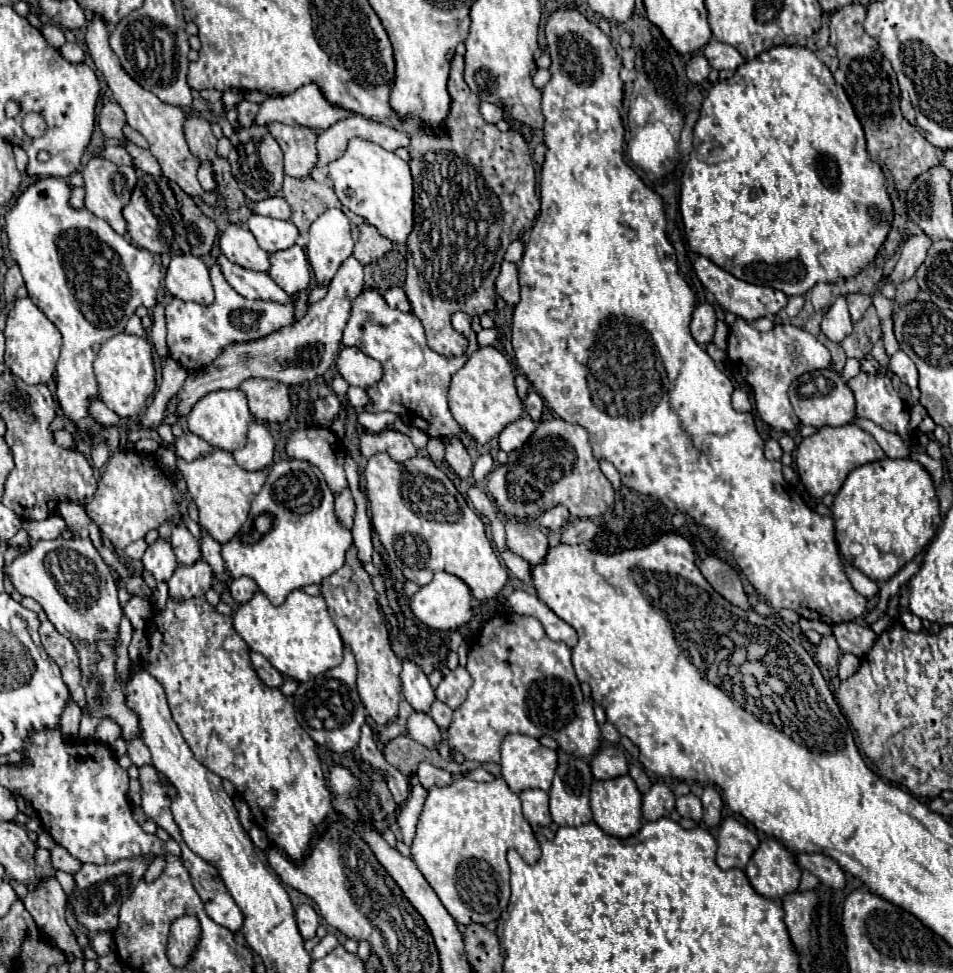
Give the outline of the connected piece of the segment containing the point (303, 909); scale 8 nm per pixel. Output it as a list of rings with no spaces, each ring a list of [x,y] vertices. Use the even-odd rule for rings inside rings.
[[[302,904],[296,910],[296,922],[298,922],[298,930],[302,934],[304,940],[310,940],[316,936],[316,928],[318,928],[318,914],[314,912],[312,906]]]

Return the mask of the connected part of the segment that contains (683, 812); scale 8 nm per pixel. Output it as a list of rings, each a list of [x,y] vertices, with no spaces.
[[[694,794],[680,796],[680,798],[676,798],[676,812],[680,816],[684,816],[684,818],[692,818],[692,820],[700,822],[700,818],[702,818],[702,802]]]

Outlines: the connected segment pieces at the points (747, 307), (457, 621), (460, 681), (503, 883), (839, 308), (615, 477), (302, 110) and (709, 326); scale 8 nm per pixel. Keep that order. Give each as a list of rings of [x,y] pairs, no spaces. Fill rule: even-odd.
[[[698,256],[696,258],[694,270],[696,270],[696,276],[702,282],[702,286],[714,294],[714,298],[718,300],[718,304],[726,312],[736,314],[738,318],[744,318],[746,322],[754,322],[756,318],[762,318],[766,314],[776,314],[788,302],[788,296],[784,292],[772,290],[772,288],[766,288],[766,286],[754,286],[754,284],[748,284],[748,282],[742,282],[742,280],[734,278],[732,274],[728,274],[726,270],[720,270],[714,262],[710,262],[704,256]]]
[[[436,572],[432,582],[422,586],[410,598],[410,608],[420,622],[424,622],[426,626],[430,626],[434,630],[456,630],[472,618],[470,602],[472,602],[470,590],[468,590],[468,586],[464,586],[464,582],[460,582],[460,578],[456,578],[448,572]]]
[[[458,666],[456,670],[450,670],[442,678],[442,682],[436,688],[436,698],[440,702],[444,702],[446,706],[450,706],[452,710],[456,710],[466,700],[466,694],[468,694],[470,686],[472,686],[470,674],[466,672],[466,668]]]
[[[456,776],[452,786],[430,788],[428,798],[418,822],[418,830],[412,842],[412,860],[424,874],[448,914],[458,924],[488,924],[498,920],[502,910],[508,906],[510,884],[508,884],[508,862],[506,852],[514,848],[524,858],[526,864],[536,864],[540,858],[540,844],[536,842],[530,824],[524,820],[520,810],[518,794],[510,792],[502,778],[492,782],[472,782]]]
[[[840,296],[822,318],[822,332],[832,342],[842,342],[852,332],[852,320],[846,308],[846,298]]]
[[[598,460],[598,464],[600,464],[600,470],[604,472],[604,476],[612,482],[612,486],[616,488],[616,490],[620,490],[620,474],[618,474],[618,470],[610,464],[610,462],[606,462],[606,460]]]
[[[308,84],[292,94],[264,100],[254,118],[254,124],[268,126],[272,122],[282,122],[326,130],[328,126],[332,126],[332,122],[338,122],[340,118],[346,118],[350,114],[352,112],[328,104],[320,94],[320,88],[316,84]]]
[[[698,304],[692,314],[692,336],[700,346],[706,346],[714,340],[716,330],[716,312],[710,304]]]

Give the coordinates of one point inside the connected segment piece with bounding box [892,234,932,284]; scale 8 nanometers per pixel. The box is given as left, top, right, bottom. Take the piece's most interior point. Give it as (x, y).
(916, 247)

